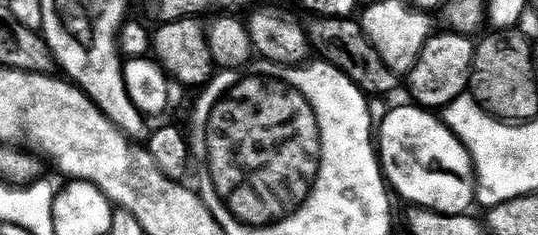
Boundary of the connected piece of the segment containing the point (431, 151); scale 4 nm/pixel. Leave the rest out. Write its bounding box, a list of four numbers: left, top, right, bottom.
[377,105,475,215]

